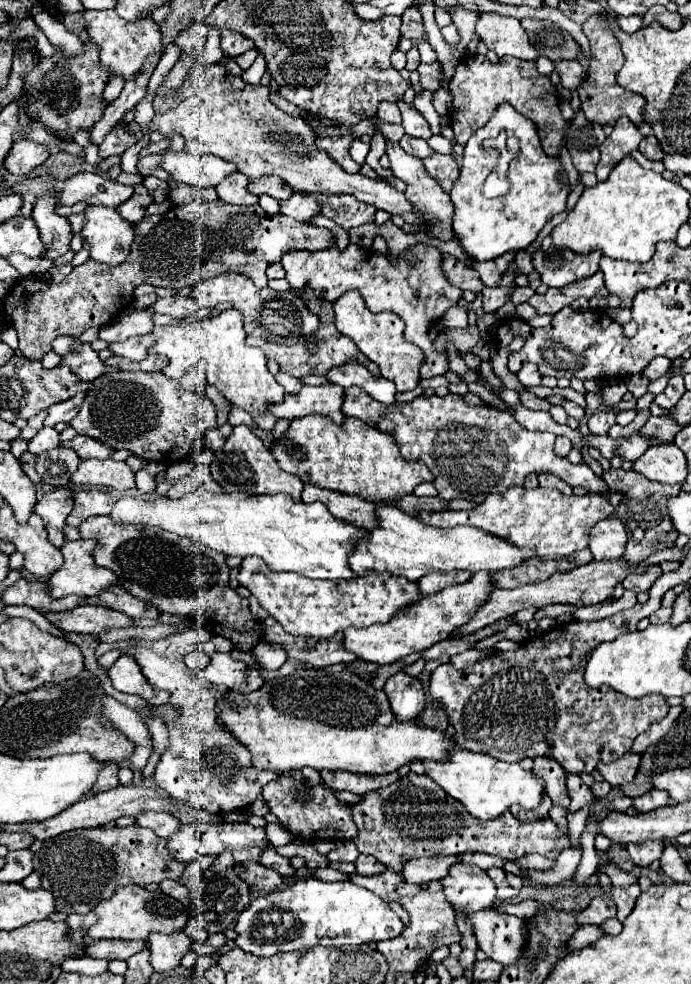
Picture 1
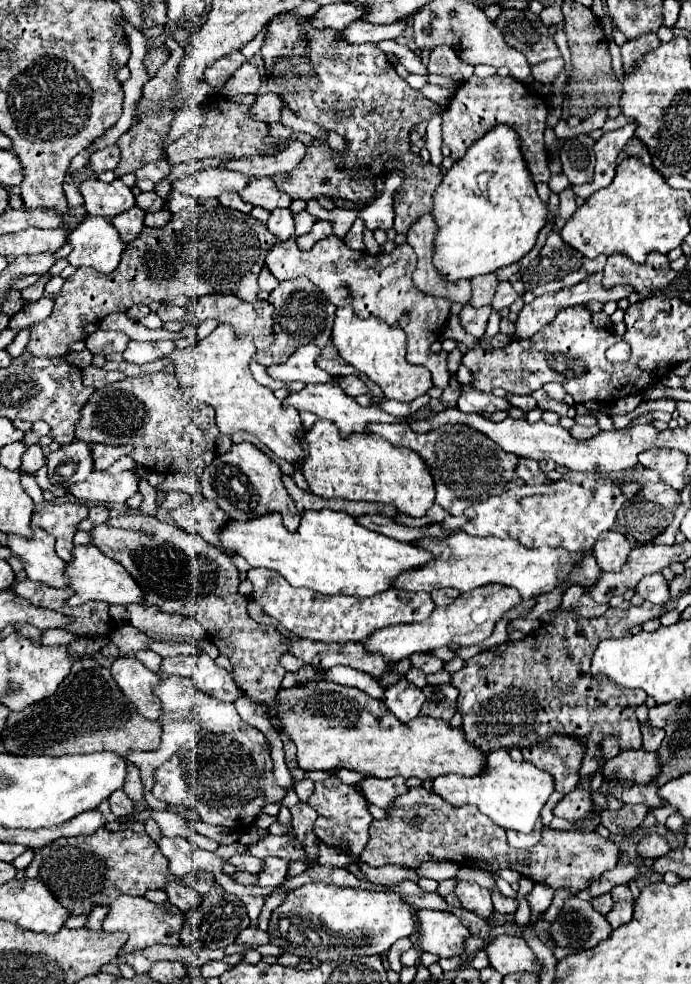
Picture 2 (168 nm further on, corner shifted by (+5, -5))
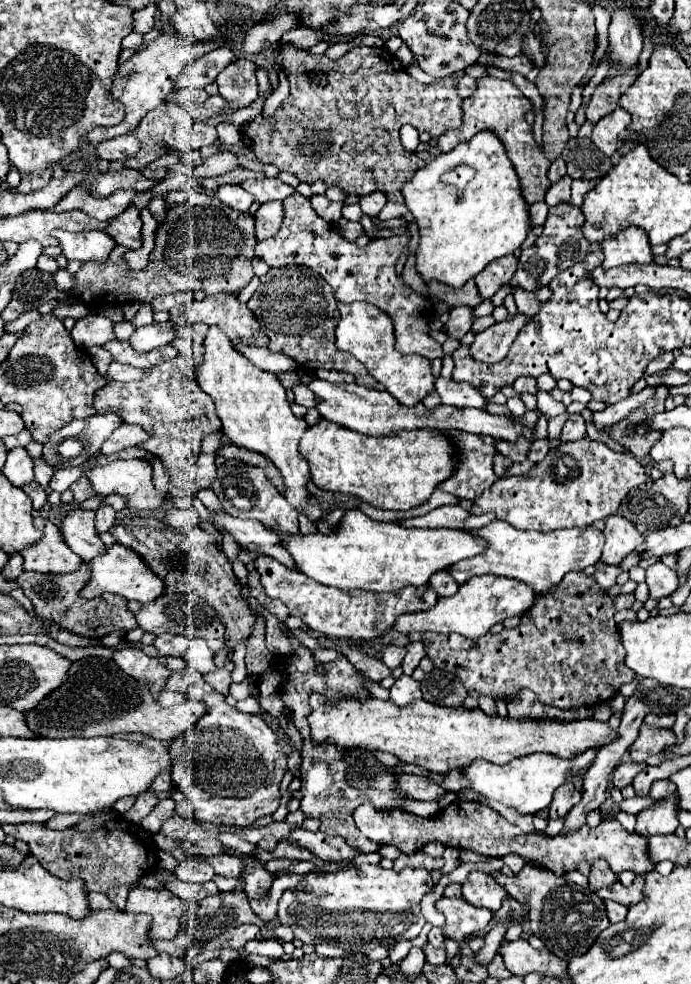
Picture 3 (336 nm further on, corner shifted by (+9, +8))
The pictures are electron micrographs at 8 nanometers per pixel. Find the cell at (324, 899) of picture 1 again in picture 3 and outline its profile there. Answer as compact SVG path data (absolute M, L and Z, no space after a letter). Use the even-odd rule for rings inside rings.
M361 865L361 867L347 867L339 873L307 873L295 889L287 889L279 899L277 919L281 925L287 925L295 931L297 939L305 945L309 943L327 943L347 951L361 951L361 949L375 949L379 945L387 947L403 939L415 939L425 925L421 919L419 901L425 893L433 889L433 881L427 869L403 869L395 873L393 869L383 869L379 865Z

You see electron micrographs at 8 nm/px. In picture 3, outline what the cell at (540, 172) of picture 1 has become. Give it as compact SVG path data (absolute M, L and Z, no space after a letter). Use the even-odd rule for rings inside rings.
M489 129L477 133L471 141L461 143L453 151L437 155L429 165L419 169L413 179L403 185L403 197L421 235L417 271L423 281L437 279L445 285L461 287L493 259L513 253L531 231L531 213L515 167L507 157L501 139ZM459 165L475 169L471 187L465 187L459 199L445 199L445 183L441 181L441 175Z

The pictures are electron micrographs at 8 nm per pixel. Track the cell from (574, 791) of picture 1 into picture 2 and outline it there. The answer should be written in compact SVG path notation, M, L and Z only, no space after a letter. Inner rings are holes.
M575 788L573 792L569 792L555 808L553 808L553 816L559 816L559 818L565 818L569 822L575 822L575 820L581 820L587 816L587 812L591 810L593 806L593 800L591 800L591 794L583 788Z

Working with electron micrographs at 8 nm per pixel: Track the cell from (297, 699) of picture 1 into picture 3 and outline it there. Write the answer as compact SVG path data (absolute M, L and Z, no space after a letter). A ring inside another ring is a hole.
M319 693L309 695L311 713L307 715L307 723L311 727L311 739L315 745L331 741L339 749L367 749L367 751L389 751L403 763L415 763L425 767L431 773L447 773L449 769L459 769L475 759L485 759L489 763L505 765L513 759L531 755L531 753L549 753L555 757L571 759L591 747L605 745L617 737L615 731L609 729L607 723L595 719L581 721L517 721L517 719L501 719L487 717L481 709L463 709L463 707L439 707L427 703L423 699L413 701L407 707L397 707L393 701L381 701L375 697L367 697L359 701L357 697L347 697L339 701L327 701Z

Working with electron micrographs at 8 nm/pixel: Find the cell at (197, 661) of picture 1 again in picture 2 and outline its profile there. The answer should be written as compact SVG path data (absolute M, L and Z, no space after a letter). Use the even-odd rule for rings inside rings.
M171 656L163 658L161 662L161 672L163 674L177 674L177 676L191 676L195 670L197 656Z

